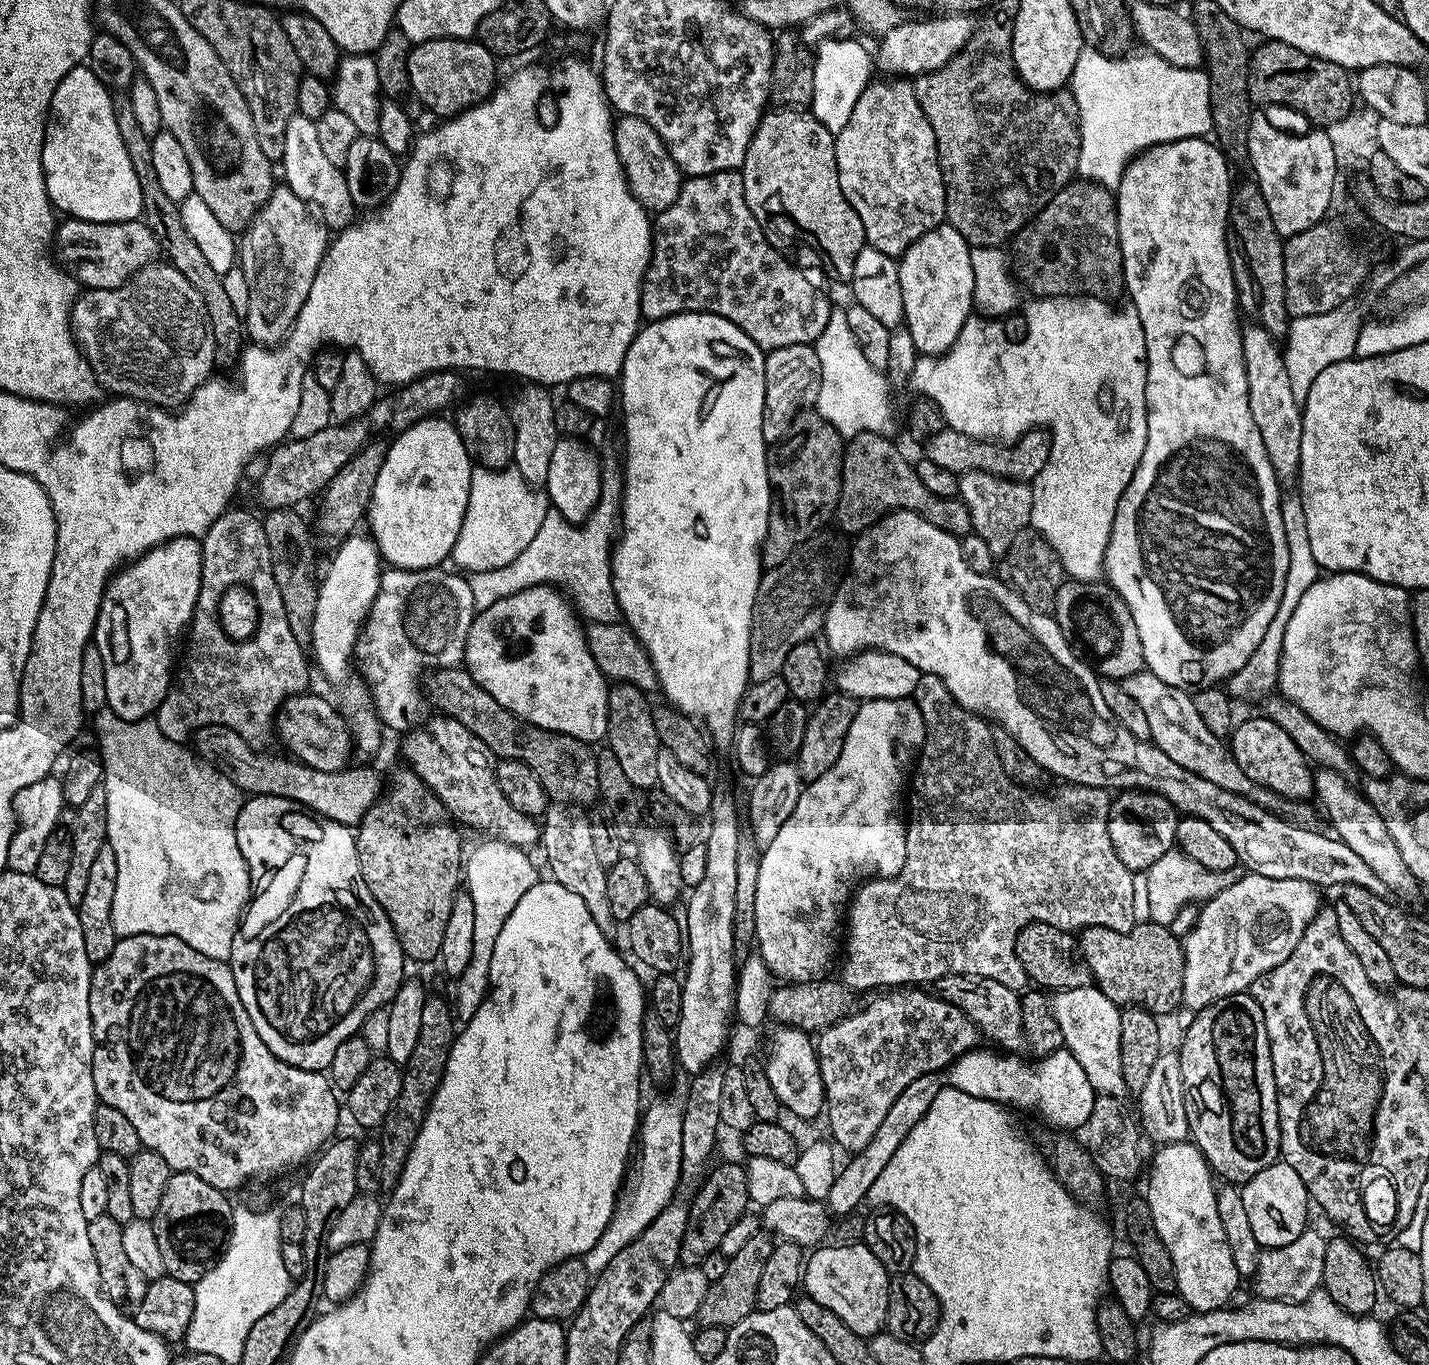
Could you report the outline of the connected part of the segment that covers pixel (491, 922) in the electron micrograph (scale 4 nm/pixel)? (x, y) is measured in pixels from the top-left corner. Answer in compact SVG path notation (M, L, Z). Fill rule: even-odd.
M492 846L496 848L476 848L472 853L467 853L466 863L462 868L462 876L466 881L466 891L474 902L474 950L470 953L470 963L462 974L455 977L456 984L456 1004L454 1000L454 1016L457 1021L466 1022L478 1014L478 1006L482 1006L484 995L488 992L488 979L490 978L490 958L494 954L494 942L498 942L498 934L502 931L502 926L506 918L510 918L510 910L518 906L518 898L530 890L538 879L536 868L532 865L531 855L528 854L510 854L509 849L504 846Z

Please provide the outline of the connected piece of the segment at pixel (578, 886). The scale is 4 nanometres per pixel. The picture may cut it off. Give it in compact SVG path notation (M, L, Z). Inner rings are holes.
M549 807L542 817L539 847L544 848L544 856L548 859L548 868L551 879L558 881L566 890L578 894L582 902L586 902L586 910L590 910L590 918L598 922L604 933L611 933L614 921L610 914L610 900L606 898L607 871L597 861L596 852L593 852L593 835L591 834L592 820L584 817L583 811L575 807Z

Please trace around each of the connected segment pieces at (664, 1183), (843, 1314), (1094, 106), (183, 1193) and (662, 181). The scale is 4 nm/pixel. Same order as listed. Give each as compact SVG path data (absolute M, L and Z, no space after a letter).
M656 1100L652 1105L643 1109L638 1125L638 1152L640 1157L636 1160L636 1185L628 1197L623 1197L622 1203L612 1214L612 1220L606 1226L602 1238L594 1242L594 1246L585 1252L582 1259L589 1274L606 1270L610 1266L610 1258L618 1254L646 1226L662 1214L662 1210L673 1203L677 1195L676 1187L682 1182L680 1167L682 1166L682 1114L683 1103L676 1100Z
M862 1242L859 1244L829 1243L828 1248L824 1247L817 1247L807 1257L802 1277L803 1291L810 1298L814 1298L814 1302L826 1306L826 1310L838 1314L838 1318L842 1318L842 1322L846 1322L846 1326L850 1326L854 1334L865 1338L875 1336L888 1323L886 1310L888 1309L889 1272Z
M1085 46L1081 48L1080 53L1078 54L1078 62L1074 66L1072 79L1070 81L1070 91L1072 97L1076 100L1076 108L1080 111L1080 153L1078 154L1078 166L1076 167L1077 173L1079 173L1083 179L1090 180L1093 184L1100 184L1103 188L1109 190L1115 190L1115 188L1120 185L1120 179L1122 178L1122 174L1126 170L1128 163L1136 156L1141 155L1148 148L1169 144L1175 140L1204 138L1213 131L1210 106L1211 83L1208 81L1207 71L1201 70L1200 68L1179 68L1147 50L1140 50L1140 53L1138 53L1137 56L1132 55L1133 54L1128 54L1123 58L1117 58L1115 55L1101 50L1099 47Z
M173 1172L170 1182L166 1182L158 1210L151 1219L154 1234L158 1234L158 1250L162 1250L162 1262L167 1275L194 1286L224 1257L224 1252L228 1249L228 1234L232 1230L234 1211L234 1204L228 1199L220 1189L210 1186L210 1182L202 1182L198 1174Z
M621 115L615 121L614 127L618 158L622 162L624 173L628 179L628 189L634 194L637 202L653 213L674 206L674 200L680 193L682 173L674 162L674 158L670 158L668 147L664 145L659 134L637 116Z

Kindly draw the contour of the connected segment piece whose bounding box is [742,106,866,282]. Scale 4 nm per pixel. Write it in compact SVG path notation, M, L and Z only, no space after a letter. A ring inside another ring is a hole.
M776 106L765 111L746 150L742 175L746 206L750 206L750 214L754 214L761 228L771 229L772 220L777 220L777 230L785 232L788 236L800 235L801 242L809 244L820 255L825 270L834 279L851 281L854 262L860 251L866 247L866 241L862 230L862 218L858 218L854 206L846 202L842 186L838 182L836 138L829 128L822 126L822 122L814 119L808 110Z

